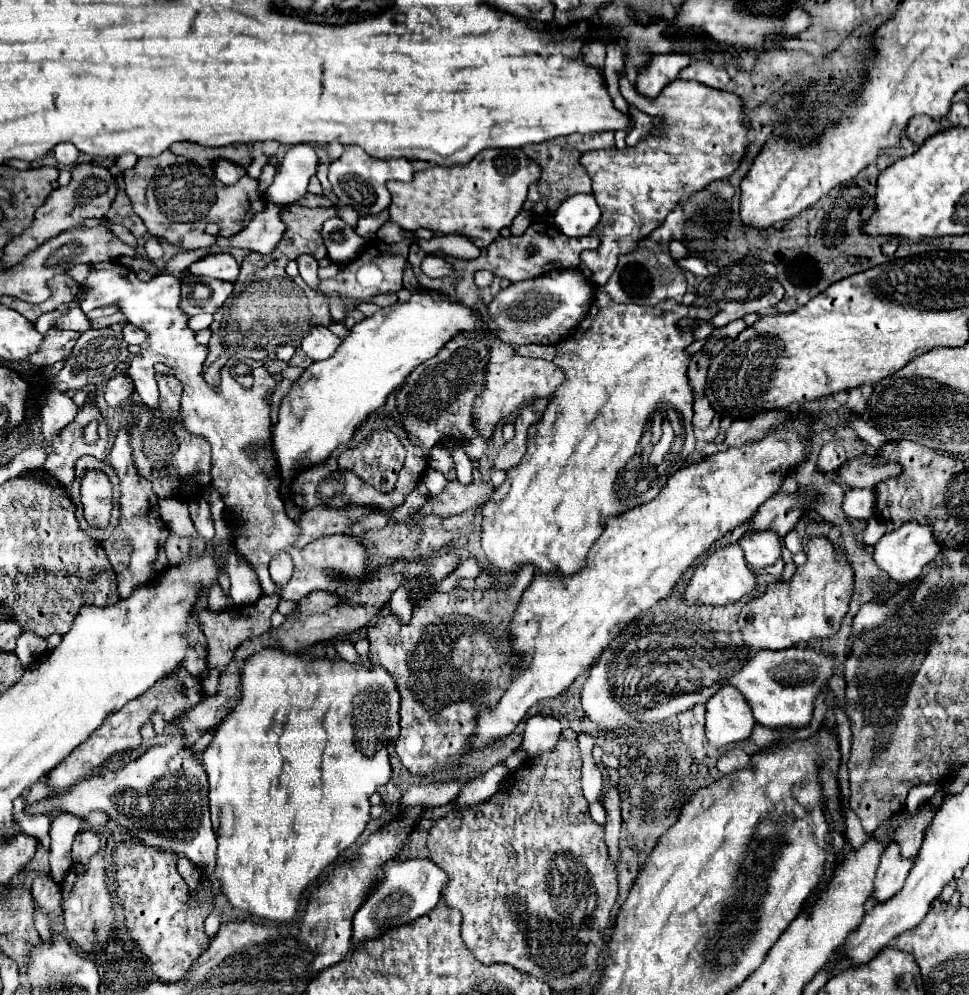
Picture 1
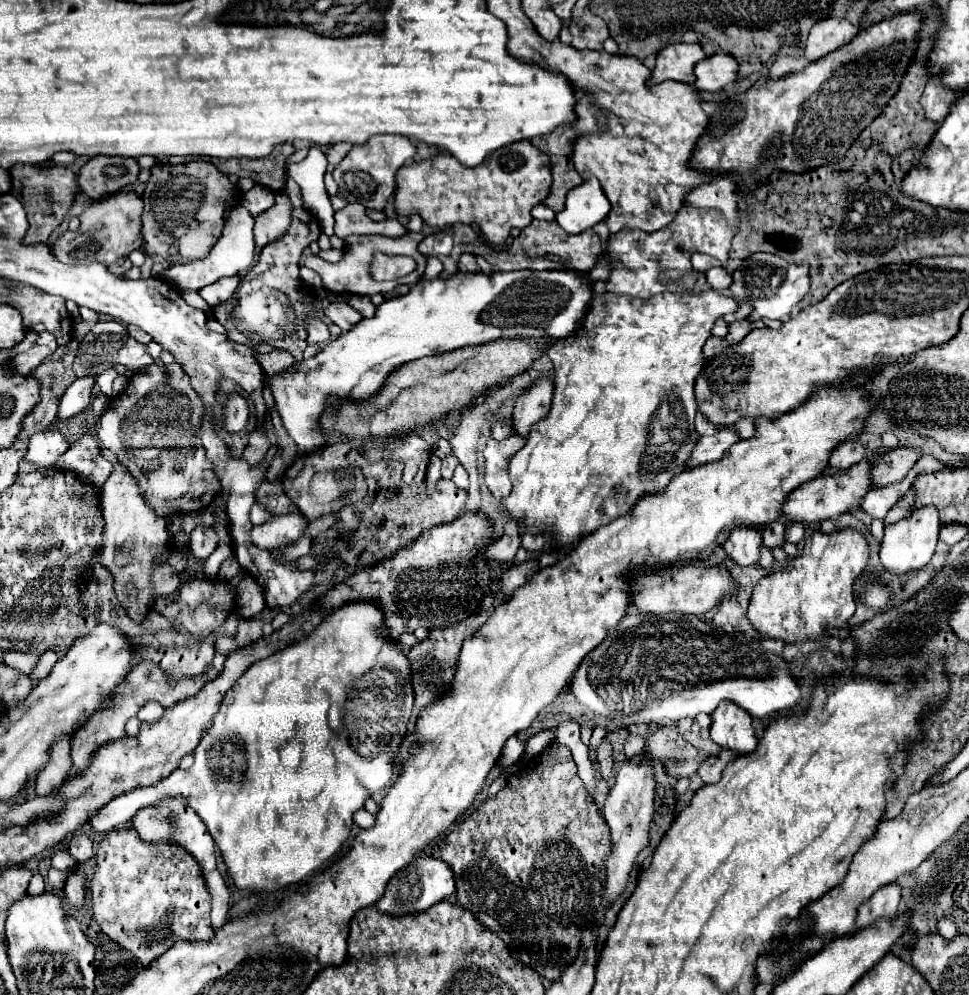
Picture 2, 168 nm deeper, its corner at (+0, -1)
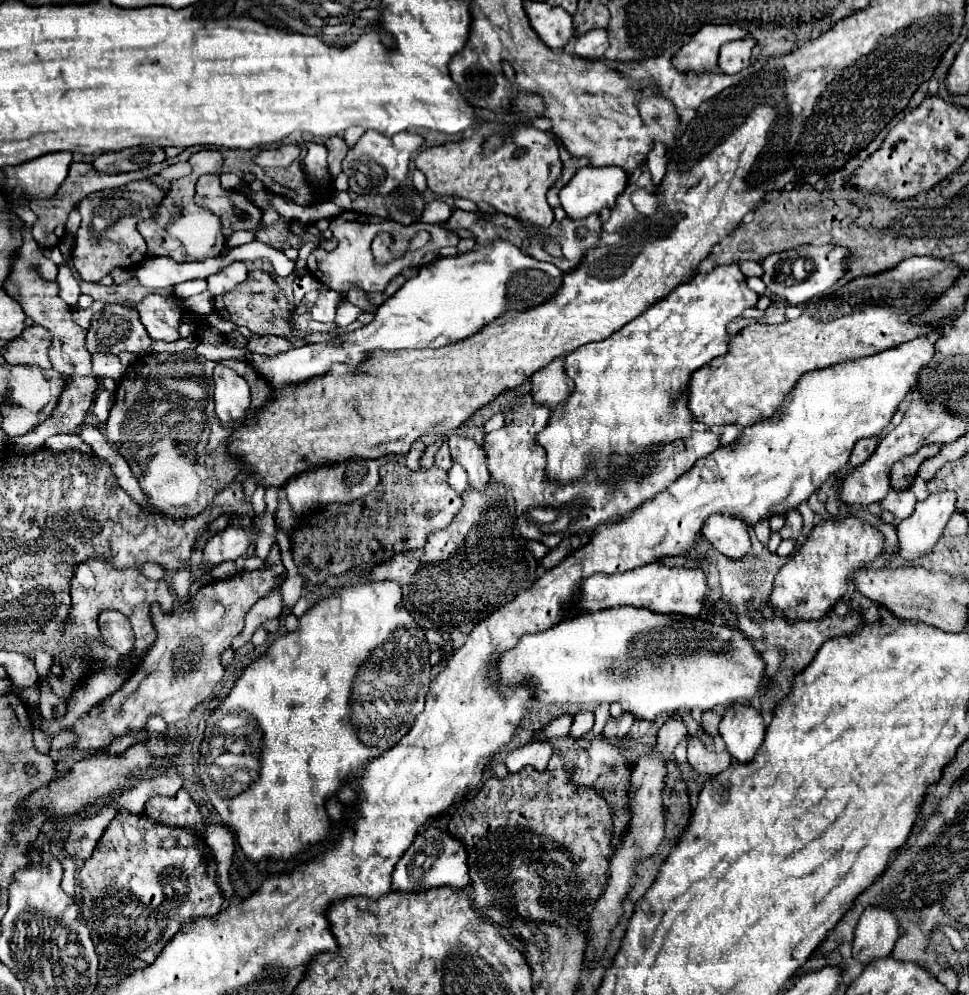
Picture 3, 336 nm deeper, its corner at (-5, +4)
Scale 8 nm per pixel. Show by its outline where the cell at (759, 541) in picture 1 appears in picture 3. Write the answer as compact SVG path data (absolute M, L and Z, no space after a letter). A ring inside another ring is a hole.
M710 516L704 522L702 536L728 558L740 558L750 550L748 526L734 516Z

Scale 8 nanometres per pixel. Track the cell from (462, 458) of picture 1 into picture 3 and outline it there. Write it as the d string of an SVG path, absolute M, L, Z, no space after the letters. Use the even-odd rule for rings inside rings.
M452 464L452 468L448 470L448 476L446 476L446 480L448 480L448 486L452 486L456 492L466 492L468 488L470 488L470 484L468 484L468 476L466 476L466 472L464 472L464 468L460 468L460 464Z

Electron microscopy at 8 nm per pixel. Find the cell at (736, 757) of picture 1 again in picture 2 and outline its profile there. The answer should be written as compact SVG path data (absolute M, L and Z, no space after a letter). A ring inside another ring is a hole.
M721 749L721 753L713 755L713 757L707 757L703 761L703 765L697 769L697 773L701 775L701 779L705 783L717 783L719 781L719 773L735 759L735 751L731 749Z

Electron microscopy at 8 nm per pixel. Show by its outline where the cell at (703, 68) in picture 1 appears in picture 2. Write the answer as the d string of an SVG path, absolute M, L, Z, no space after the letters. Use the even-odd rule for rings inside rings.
M719 51L695 65L695 87L699 91L718 92L735 81L737 77L737 61Z

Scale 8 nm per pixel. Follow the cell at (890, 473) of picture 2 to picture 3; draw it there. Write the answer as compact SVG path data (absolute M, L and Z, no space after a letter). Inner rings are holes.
M940 444L924 446L924 448L920 448L916 454L906 456L904 460L898 460L898 462L892 466L892 470L890 470L890 484L892 484L892 488L894 488L894 490L908 490L910 484L914 482L914 478L916 478L918 466L920 466L924 460L936 456L936 454L940 452L940 448L942 448Z

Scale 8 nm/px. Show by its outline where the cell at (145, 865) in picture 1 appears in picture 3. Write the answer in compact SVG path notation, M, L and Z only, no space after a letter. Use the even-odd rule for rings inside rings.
M124 812L118 814L112 824L108 824L100 842L96 844L92 858L80 868L78 882L82 888L82 918L102 940L114 944L118 950L130 956L152 964L162 948L178 932L180 924L198 916L212 918L222 910L224 896L216 878L214 856L206 842L196 836L192 828L158 824L146 816L146 812Z

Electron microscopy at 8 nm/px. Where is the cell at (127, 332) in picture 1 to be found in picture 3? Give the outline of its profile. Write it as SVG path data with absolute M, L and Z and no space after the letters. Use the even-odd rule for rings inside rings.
M148 294L136 308L152 340L164 340L164 342L180 340L178 326L184 314L184 306L180 300L160 294Z

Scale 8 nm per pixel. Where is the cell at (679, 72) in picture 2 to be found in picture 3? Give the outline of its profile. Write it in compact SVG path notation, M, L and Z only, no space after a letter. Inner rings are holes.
M708 26L700 28L692 40L672 60L682 72L714 72L718 68L718 50L722 44L744 38L744 28Z

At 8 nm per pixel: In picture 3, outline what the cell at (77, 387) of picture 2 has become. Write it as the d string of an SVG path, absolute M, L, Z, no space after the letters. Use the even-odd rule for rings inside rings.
M96 354L92 356L92 366L98 378L114 378L120 380L124 376L124 366L116 354Z

